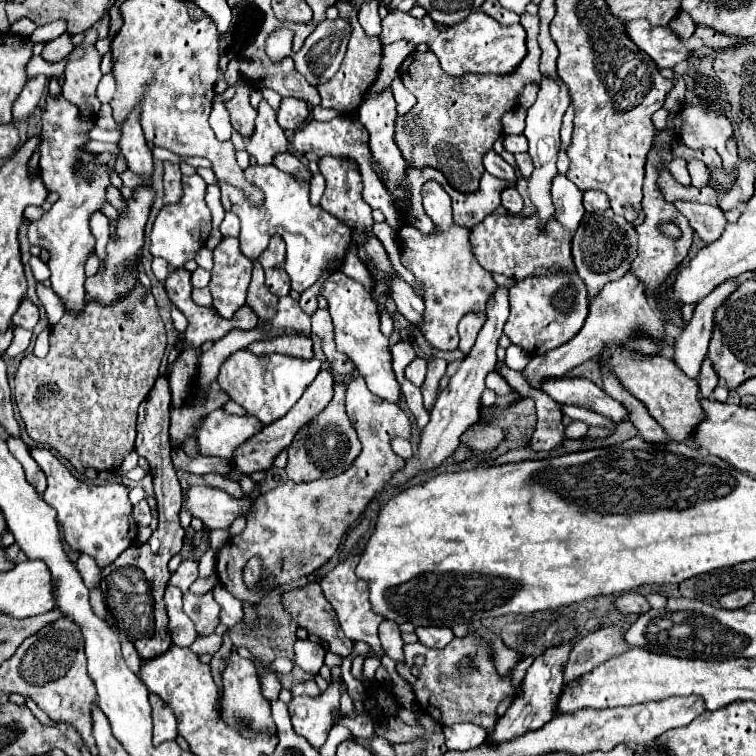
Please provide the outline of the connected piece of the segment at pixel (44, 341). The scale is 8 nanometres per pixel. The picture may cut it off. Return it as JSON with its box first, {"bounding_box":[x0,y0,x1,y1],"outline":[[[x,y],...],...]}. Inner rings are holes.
{"bounding_box":[33,330,49,358],"outline":[[[43,330],[37,340],[35,340],[35,346],[33,346],[33,354],[37,358],[45,358],[47,356],[47,350],[49,350],[49,330]]]}

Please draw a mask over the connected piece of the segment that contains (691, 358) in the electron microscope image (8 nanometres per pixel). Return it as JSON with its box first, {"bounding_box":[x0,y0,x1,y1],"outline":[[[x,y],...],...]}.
{"bounding_box":[673,280,739,378],"outline":[[[725,280],[723,284],[719,284],[719,288],[715,288],[715,292],[705,296],[695,306],[693,318],[685,326],[683,334],[675,340],[673,360],[689,378],[699,376],[701,362],[707,356],[709,340],[715,328],[715,310],[725,304],[725,300],[731,296],[731,292],[735,292],[737,286],[739,284],[735,280]]]}

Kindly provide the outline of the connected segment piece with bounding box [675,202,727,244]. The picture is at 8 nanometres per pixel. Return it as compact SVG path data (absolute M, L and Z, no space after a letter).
M675 202L675 206L689 220L689 226L699 234L705 244L715 242L723 234L727 218L719 206L707 206L697 202Z

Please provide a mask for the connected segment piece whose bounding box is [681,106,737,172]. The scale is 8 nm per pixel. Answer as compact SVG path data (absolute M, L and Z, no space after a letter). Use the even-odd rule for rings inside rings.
M685 106L683 114L685 126L681 140L693 150L715 148L723 158L723 170L731 172L737 164L737 142L731 122L717 112L705 112L697 106Z

